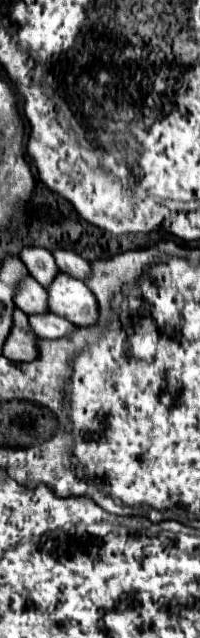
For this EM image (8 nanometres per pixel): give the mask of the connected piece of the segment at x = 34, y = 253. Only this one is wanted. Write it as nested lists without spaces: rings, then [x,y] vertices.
[[[29,247],[21,251],[21,261],[27,265],[29,273],[41,283],[49,285],[53,277],[57,277],[57,263],[53,261],[53,255],[47,249],[41,247]]]

